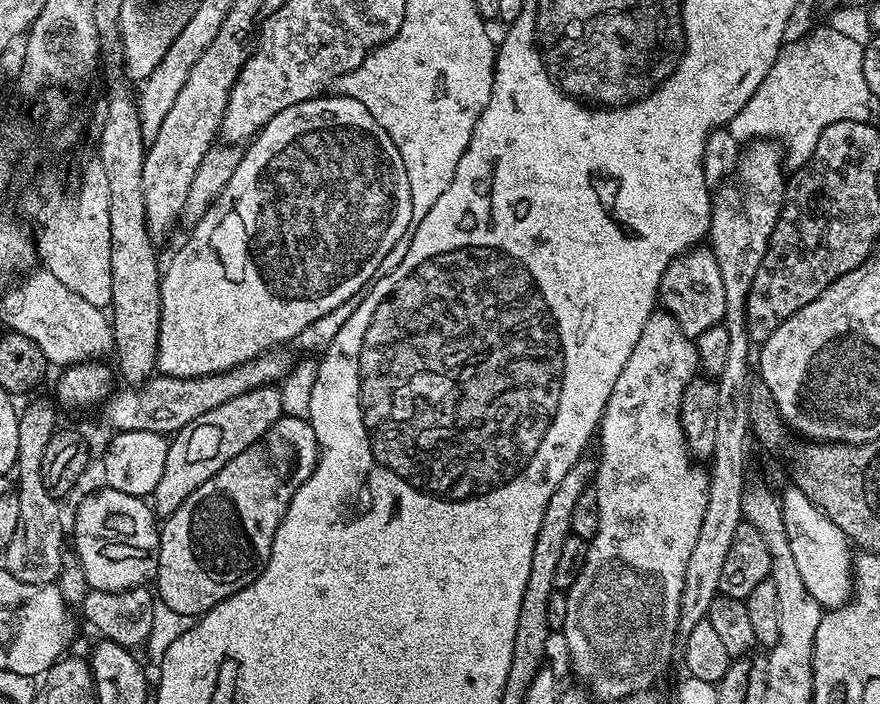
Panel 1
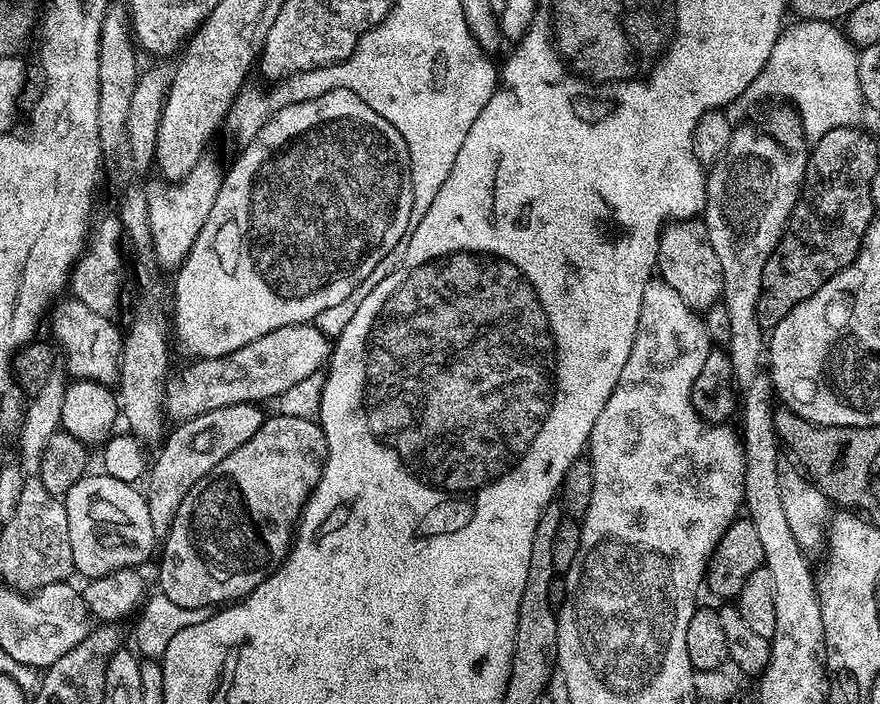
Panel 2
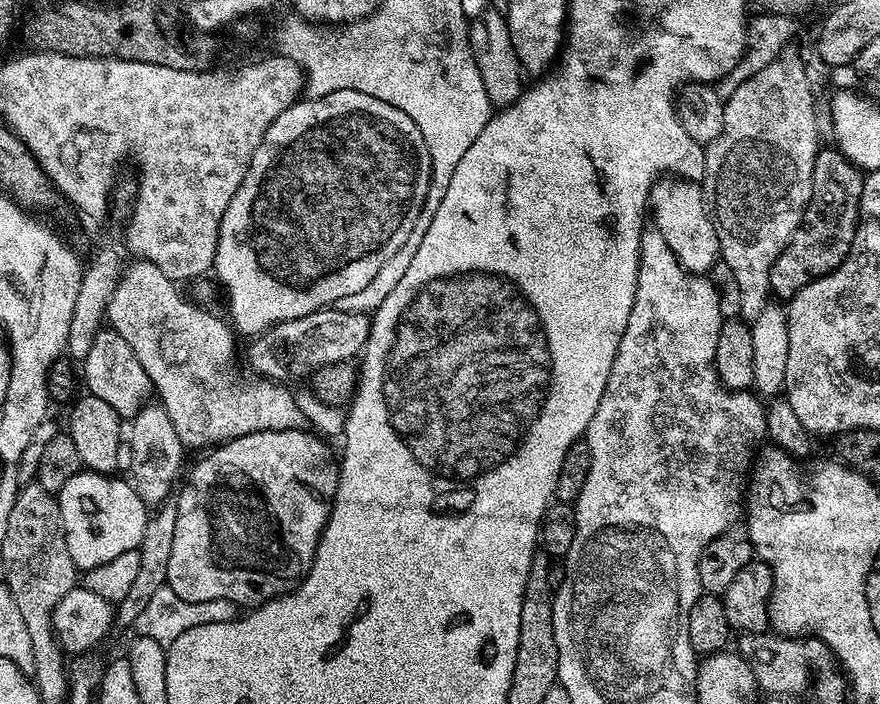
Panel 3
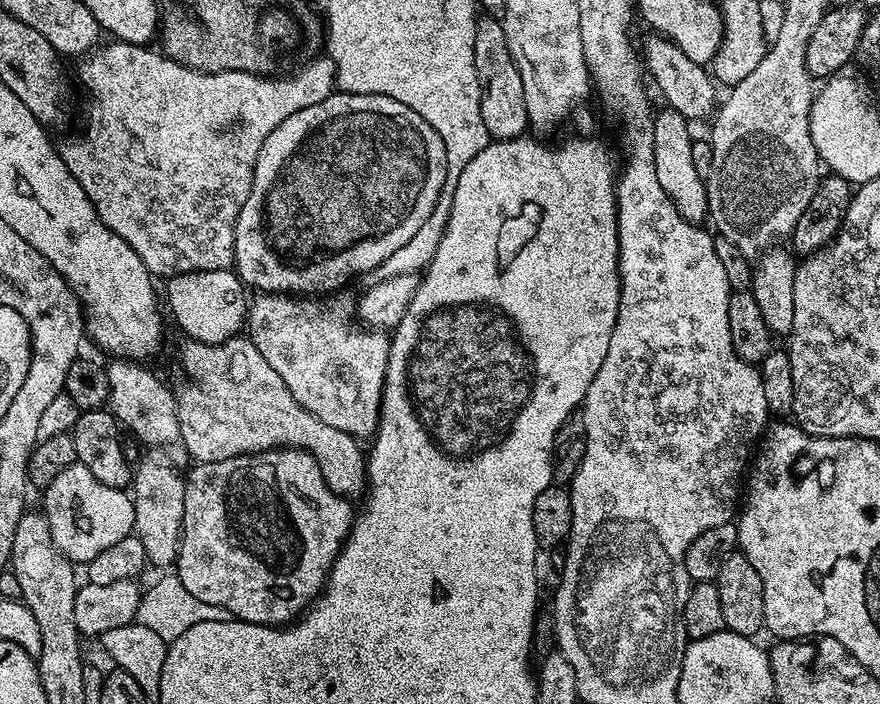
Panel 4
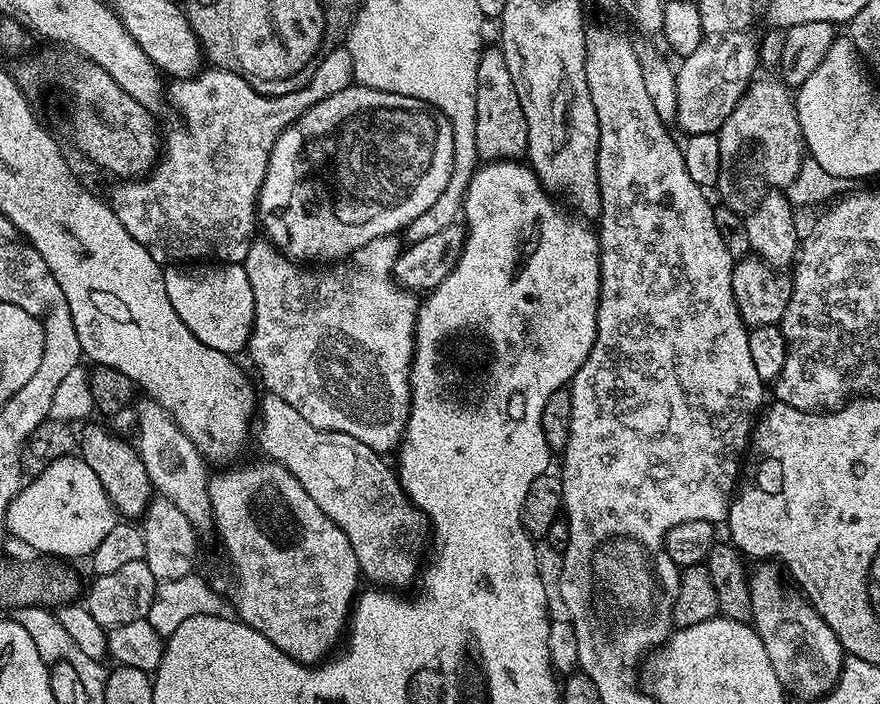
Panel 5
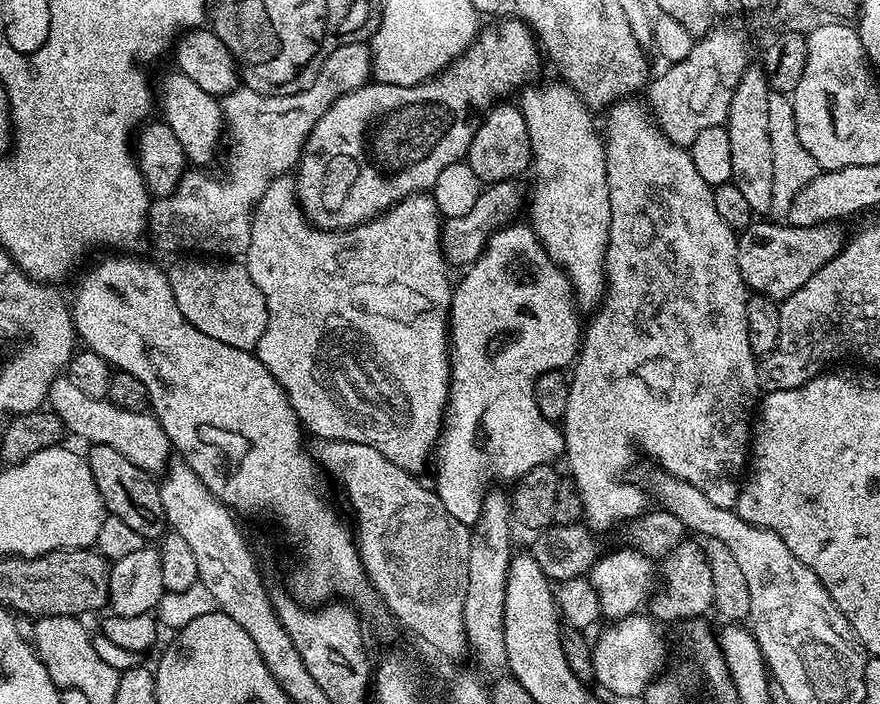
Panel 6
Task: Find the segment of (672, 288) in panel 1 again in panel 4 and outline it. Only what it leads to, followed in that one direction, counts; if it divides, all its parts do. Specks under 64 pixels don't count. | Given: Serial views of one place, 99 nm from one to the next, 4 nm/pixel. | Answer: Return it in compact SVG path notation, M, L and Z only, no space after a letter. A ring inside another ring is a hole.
M669 106L655 113L652 133L654 134L655 173L662 186L681 213L690 220L700 222L707 213L707 185L695 166L692 156L693 137L690 136L690 124L677 110Z

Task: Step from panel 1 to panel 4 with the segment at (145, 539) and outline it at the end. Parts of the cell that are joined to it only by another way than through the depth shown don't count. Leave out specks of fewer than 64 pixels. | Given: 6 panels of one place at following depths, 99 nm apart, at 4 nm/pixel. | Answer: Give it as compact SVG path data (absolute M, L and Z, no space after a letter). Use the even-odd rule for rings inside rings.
M79 462L71 464L62 470L62 474L58 474L58 478L51 480L47 488L43 489L42 496L42 516L52 535L52 543L73 562L93 560L123 536L133 535L134 506L131 495L98 482L98 478L94 478L94 474L90 474L90 470L86 470Z

